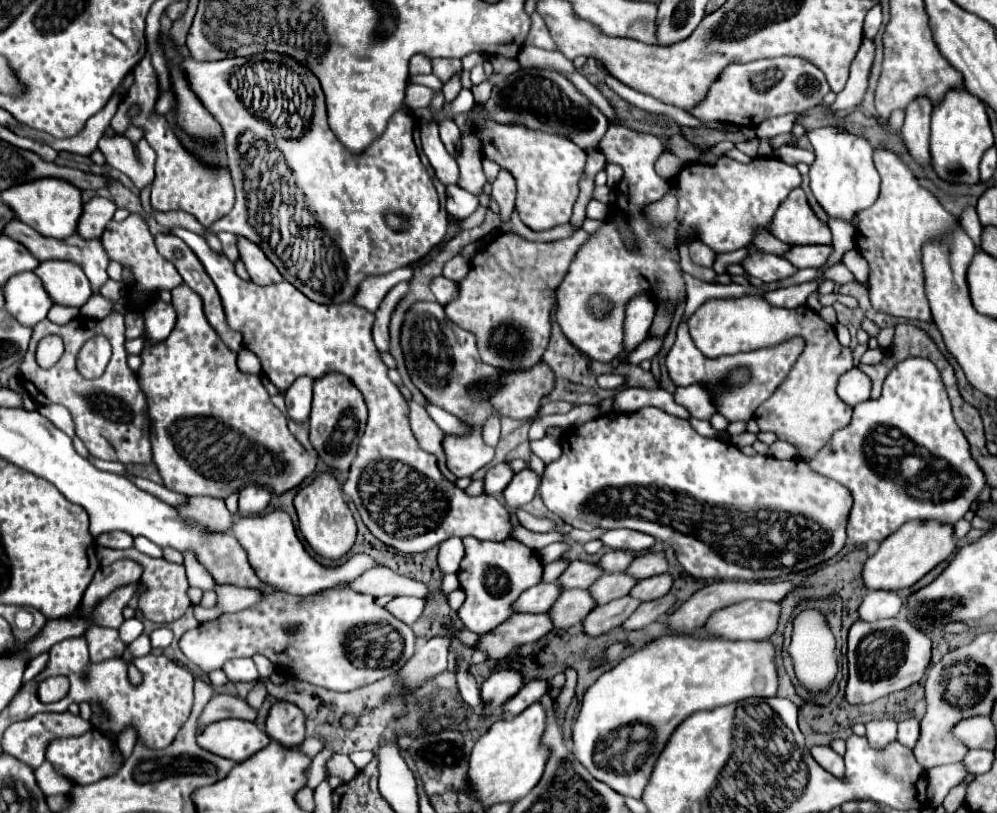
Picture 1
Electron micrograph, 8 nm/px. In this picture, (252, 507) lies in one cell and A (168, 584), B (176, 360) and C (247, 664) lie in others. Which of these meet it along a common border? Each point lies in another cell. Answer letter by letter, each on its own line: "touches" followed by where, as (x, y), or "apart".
A: apart
B: touches (258, 485)
C: apart

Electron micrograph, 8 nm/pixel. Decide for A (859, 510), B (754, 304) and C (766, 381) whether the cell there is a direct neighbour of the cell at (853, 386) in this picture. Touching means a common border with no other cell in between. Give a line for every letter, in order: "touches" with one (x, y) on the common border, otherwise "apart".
A: touches (861, 401)
B: touches (836, 388)
C: apart

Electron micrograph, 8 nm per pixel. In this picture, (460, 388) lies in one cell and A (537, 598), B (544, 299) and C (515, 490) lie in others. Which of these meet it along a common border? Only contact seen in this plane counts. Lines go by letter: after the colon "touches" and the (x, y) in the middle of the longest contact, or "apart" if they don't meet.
A: apart
B: touches (478, 350)
C: apart

